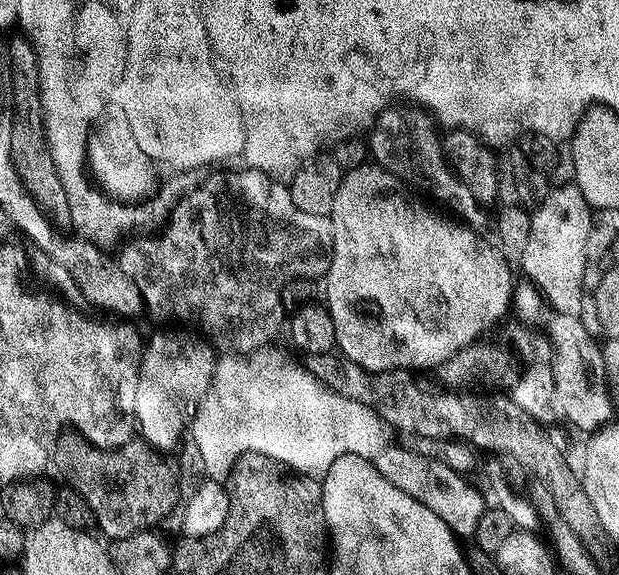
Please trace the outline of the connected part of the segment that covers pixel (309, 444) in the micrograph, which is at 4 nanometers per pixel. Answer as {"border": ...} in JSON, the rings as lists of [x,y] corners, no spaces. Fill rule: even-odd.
{"border":[[[269,345],[264,349],[252,351],[249,354],[226,354],[218,358],[217,368],[213,374],[211,385],[207,393],[197,404],[197,413],[193,416],[191,424],[191,442],[197,446],[199,453],[203,453],[203,465],[205,466],[206,476],[213,481],[228,480],[229,472],[232,471],[235,461],[240,455],[246,455],[248,451],[254,451],[260,455],[266,455],[267,458],[273,459],[276,463],[283,463],[291,471],[300,471],[302,475],[312,475],[314,477],[324,477],[327,469],[339,457],[344,455],[358,455],[364,459],[376,460],[377,454],[384,447],[390,446],[391,436],[390,428],[377,416],[374,411],[367,409],[367,405],[359,405],[359,401],[351,401],[343,397],[338,391],[332,391],[325,383],[321,383],[310,373],[308,366],[304,362],[296,363],[291,356],[285,351],[276,351],[275,346]],[[233,387],[245,387],[241,391],[241,396],[237,399],[237,407],[233,404]]]}

